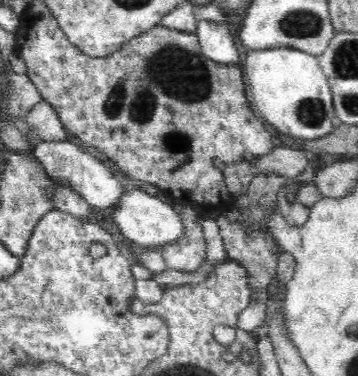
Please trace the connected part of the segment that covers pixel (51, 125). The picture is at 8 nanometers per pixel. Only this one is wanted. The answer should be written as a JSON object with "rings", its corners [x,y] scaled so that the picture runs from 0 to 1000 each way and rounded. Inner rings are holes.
{"rings":[[[134,266],[101,271],[64,316],[87,343],[98,343],[123,378],[187,370],[187,348],[162,309],[159,293]]]}

